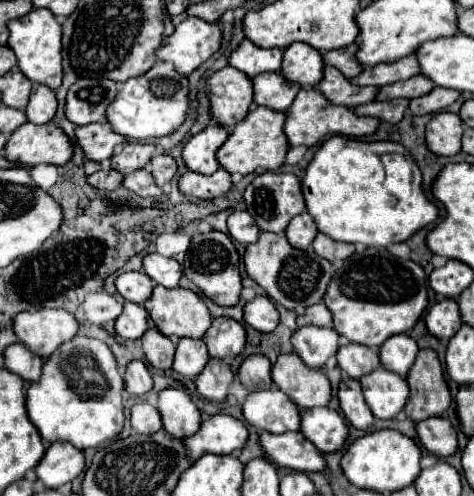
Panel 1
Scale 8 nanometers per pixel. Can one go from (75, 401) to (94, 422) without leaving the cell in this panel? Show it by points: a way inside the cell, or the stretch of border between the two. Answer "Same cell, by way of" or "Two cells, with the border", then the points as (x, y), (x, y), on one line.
Same cell, by way of (85, 412)

